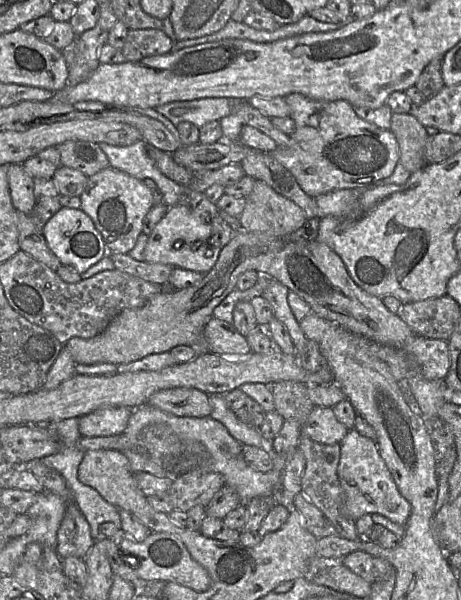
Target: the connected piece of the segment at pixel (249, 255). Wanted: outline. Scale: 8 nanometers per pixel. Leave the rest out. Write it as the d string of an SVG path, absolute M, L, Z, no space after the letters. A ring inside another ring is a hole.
M239 229L234 233L231 241L221 250L216 264L203 275L198 283L171 293L158 293L140 308L121 311L102 333L92 338L71 338L66 342L65 347L77 364L112 363L120 365L142 359L151 354L170 352L176 346L193 346L201 338L207 321L213 317L215 307L236 288L239 276L248 270L268 274L284 284L290 291L298 294L310 305L313 313L379 344L404 349L407 340L414 335L410 327L397 314L387 309L382 298L364 291L354 282L341 257L327 244L316 239L292 242L289 238Z

